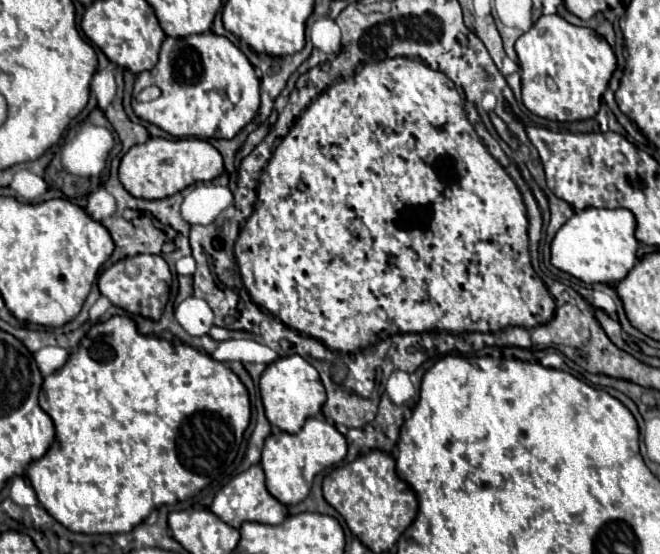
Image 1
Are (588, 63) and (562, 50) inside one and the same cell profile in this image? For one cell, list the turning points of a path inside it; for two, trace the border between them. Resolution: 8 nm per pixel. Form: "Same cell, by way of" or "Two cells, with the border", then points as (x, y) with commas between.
Same cell, by way of (572, 48)

